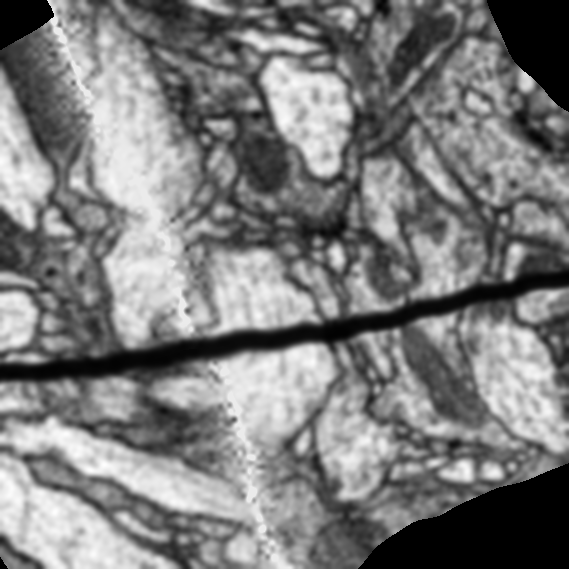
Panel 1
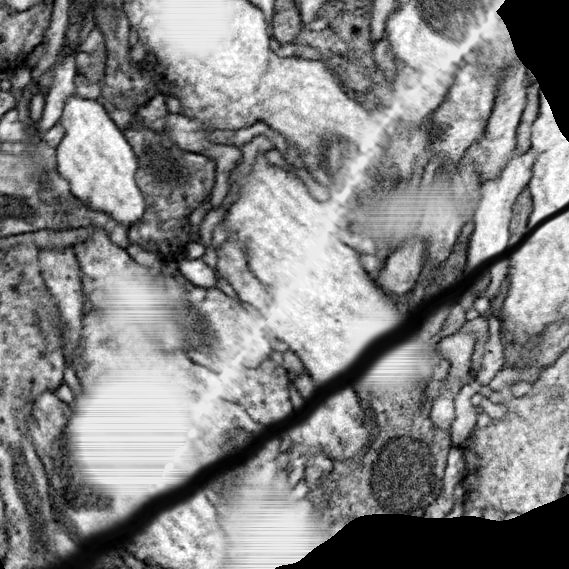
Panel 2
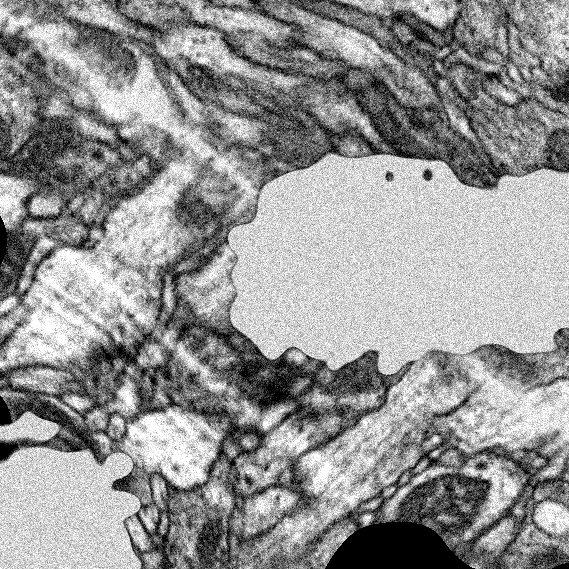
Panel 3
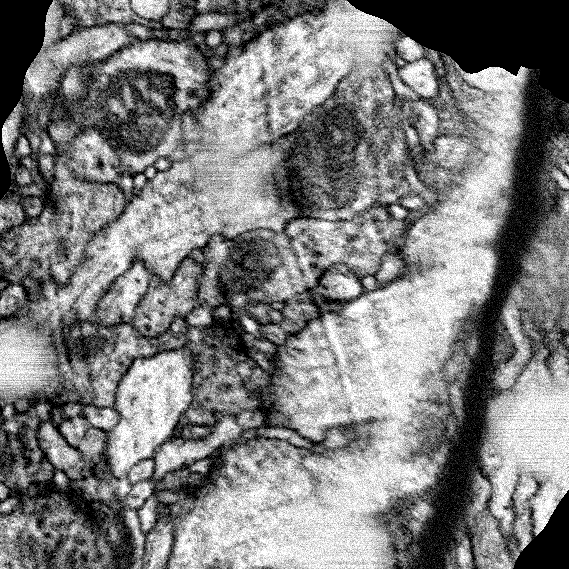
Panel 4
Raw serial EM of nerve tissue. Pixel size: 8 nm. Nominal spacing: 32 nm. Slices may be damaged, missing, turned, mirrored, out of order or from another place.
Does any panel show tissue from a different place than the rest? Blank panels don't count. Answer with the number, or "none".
none

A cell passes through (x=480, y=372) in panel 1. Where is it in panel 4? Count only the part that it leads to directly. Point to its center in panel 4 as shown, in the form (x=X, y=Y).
(x=268, y=86)

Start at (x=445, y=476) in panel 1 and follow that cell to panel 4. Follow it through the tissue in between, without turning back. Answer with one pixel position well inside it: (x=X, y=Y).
(x=421, y=75)

